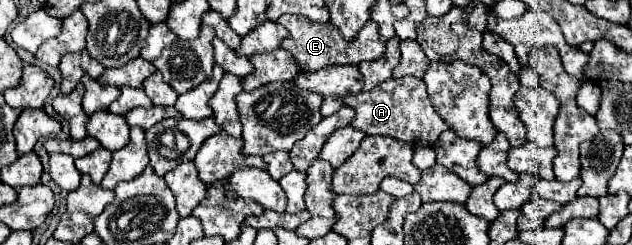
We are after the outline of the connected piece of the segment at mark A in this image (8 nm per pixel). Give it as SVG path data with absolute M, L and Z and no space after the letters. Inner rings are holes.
M391 77L389 81L377 85L377 89L345 95L343 103L355 109L355 119L351 121L355 129L361 129L367 135L389 135L411 147L431 147L439 135L449 129L445 121L435 113L423 79L417 77Z

